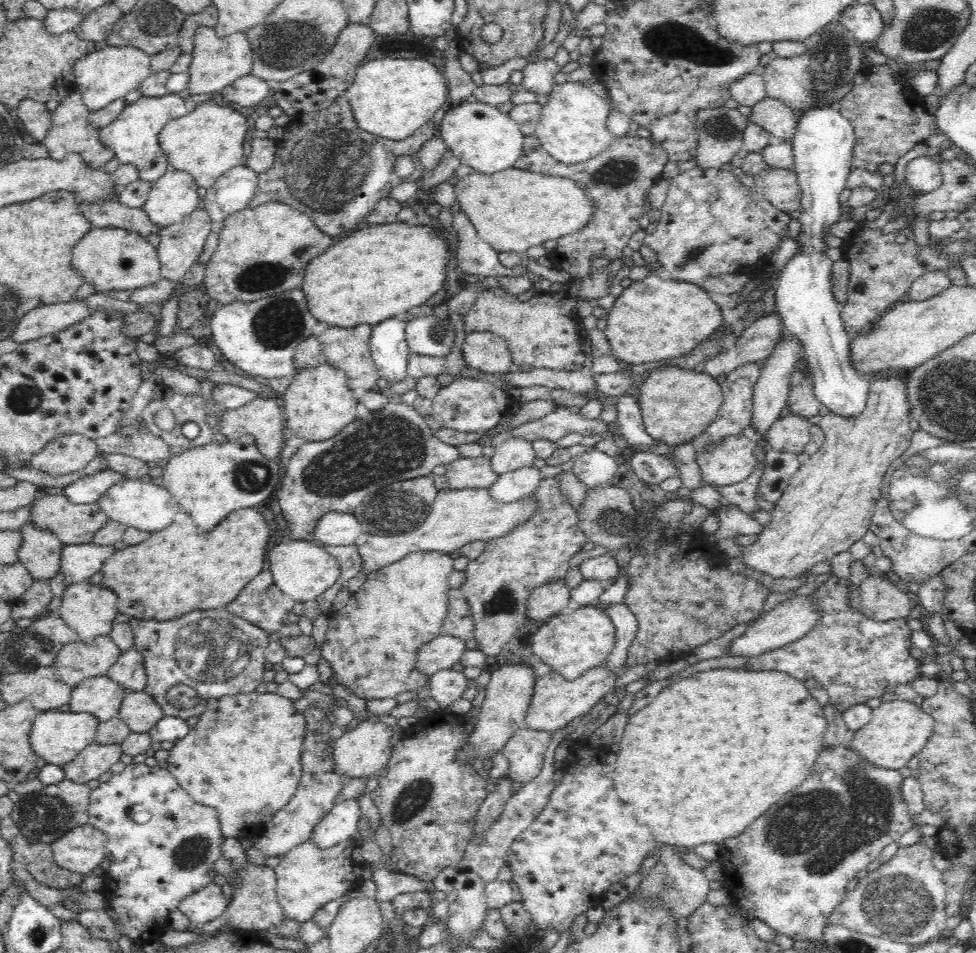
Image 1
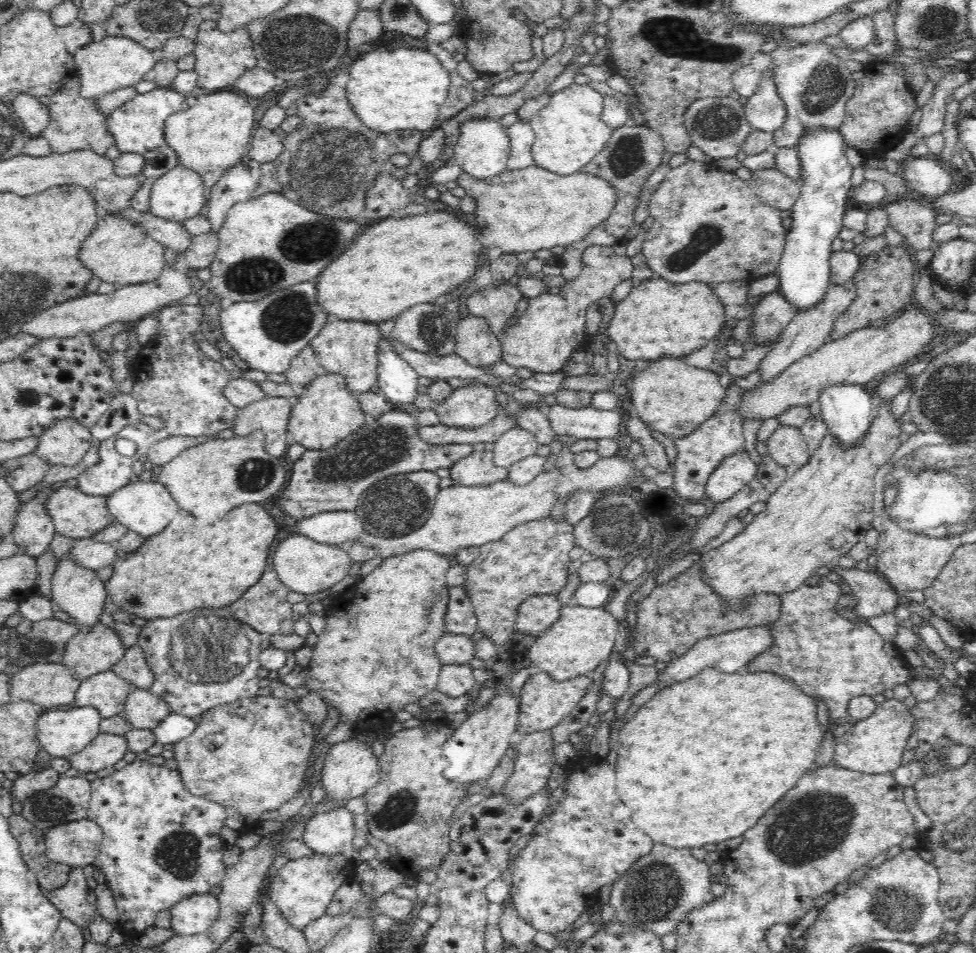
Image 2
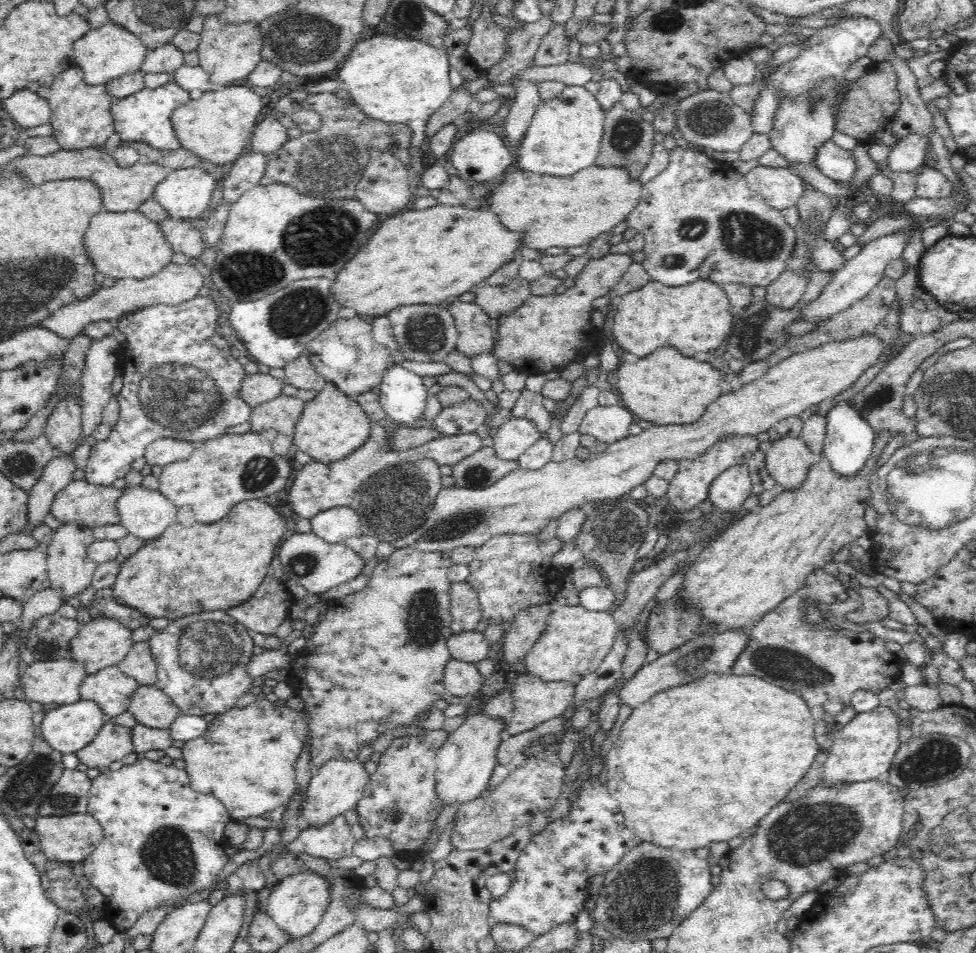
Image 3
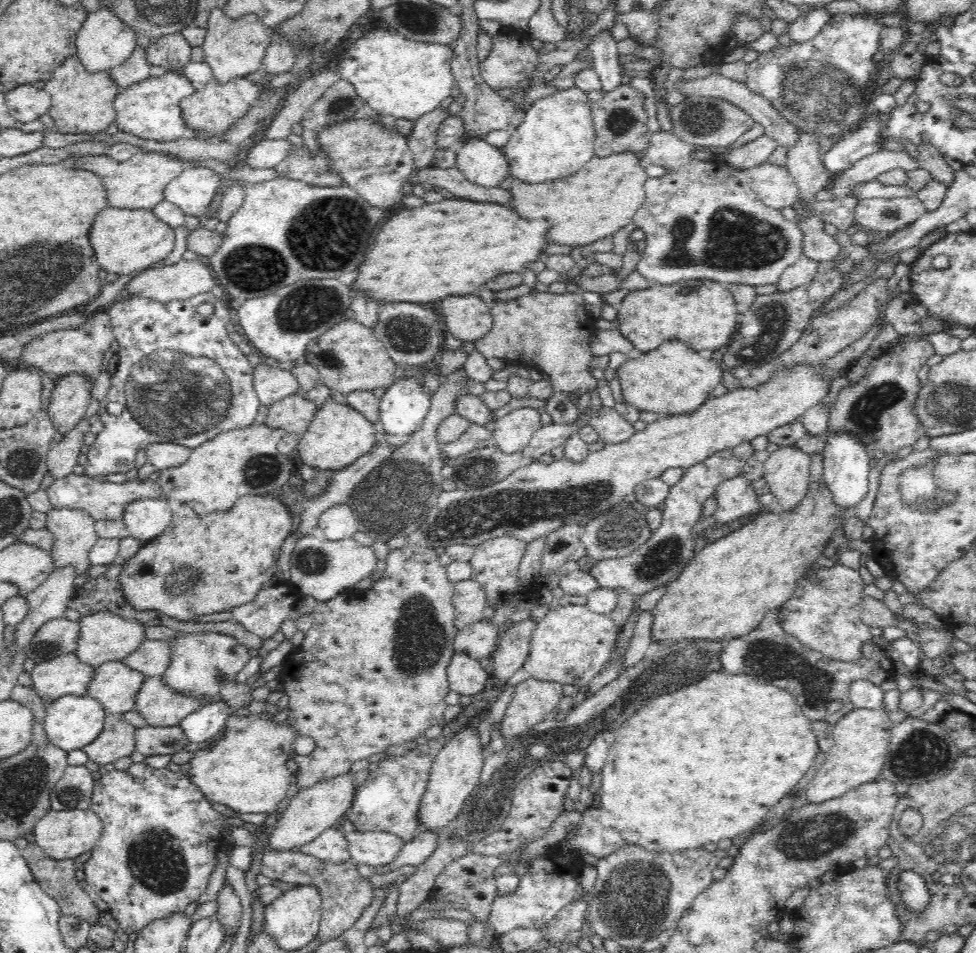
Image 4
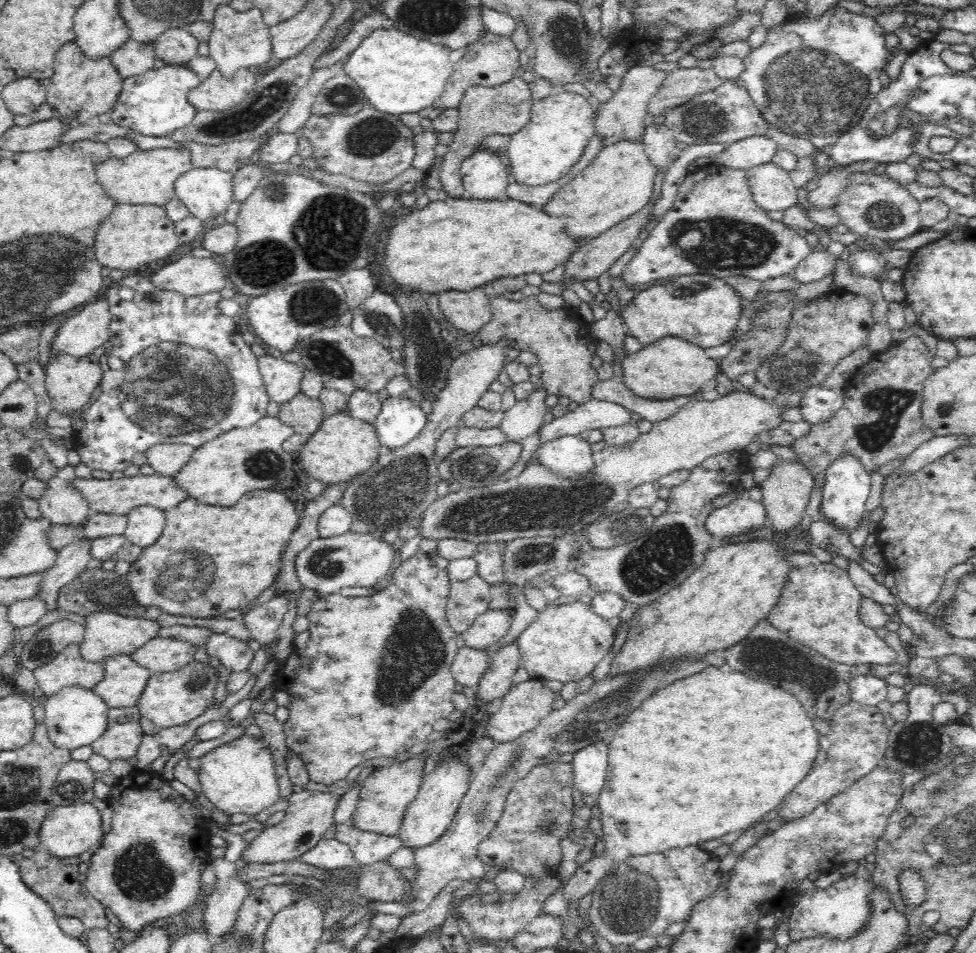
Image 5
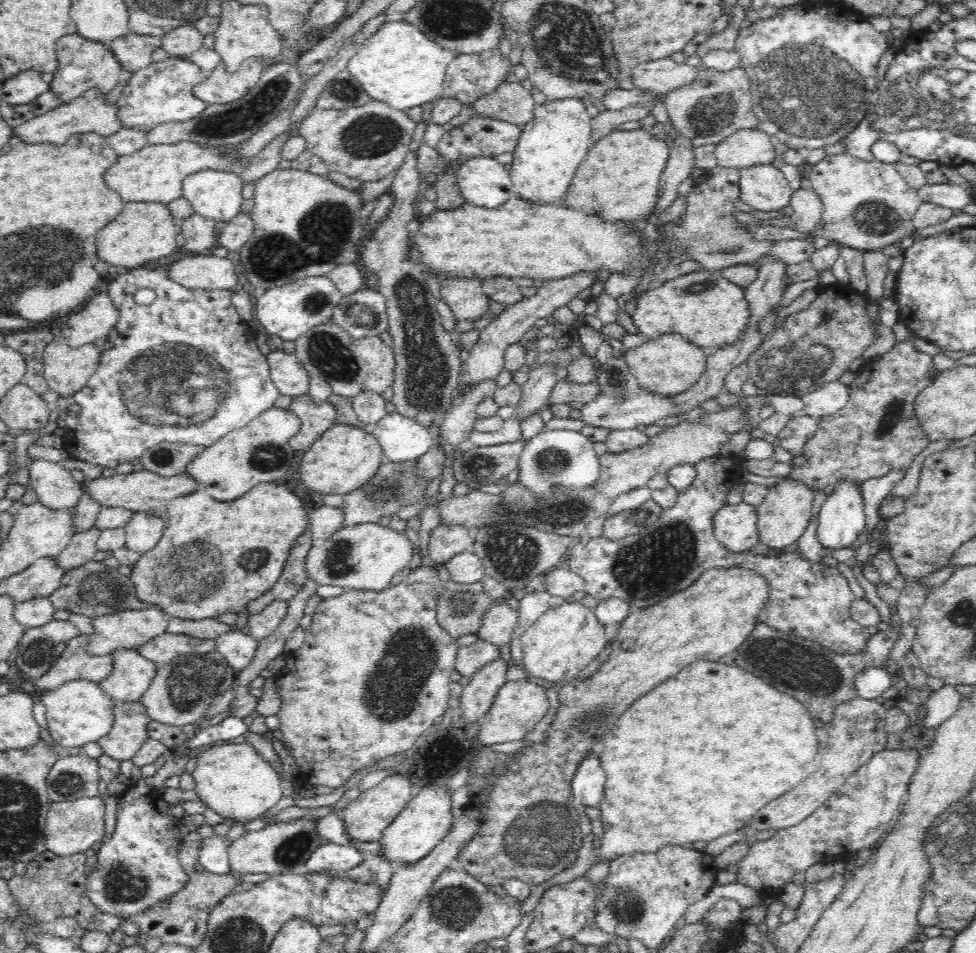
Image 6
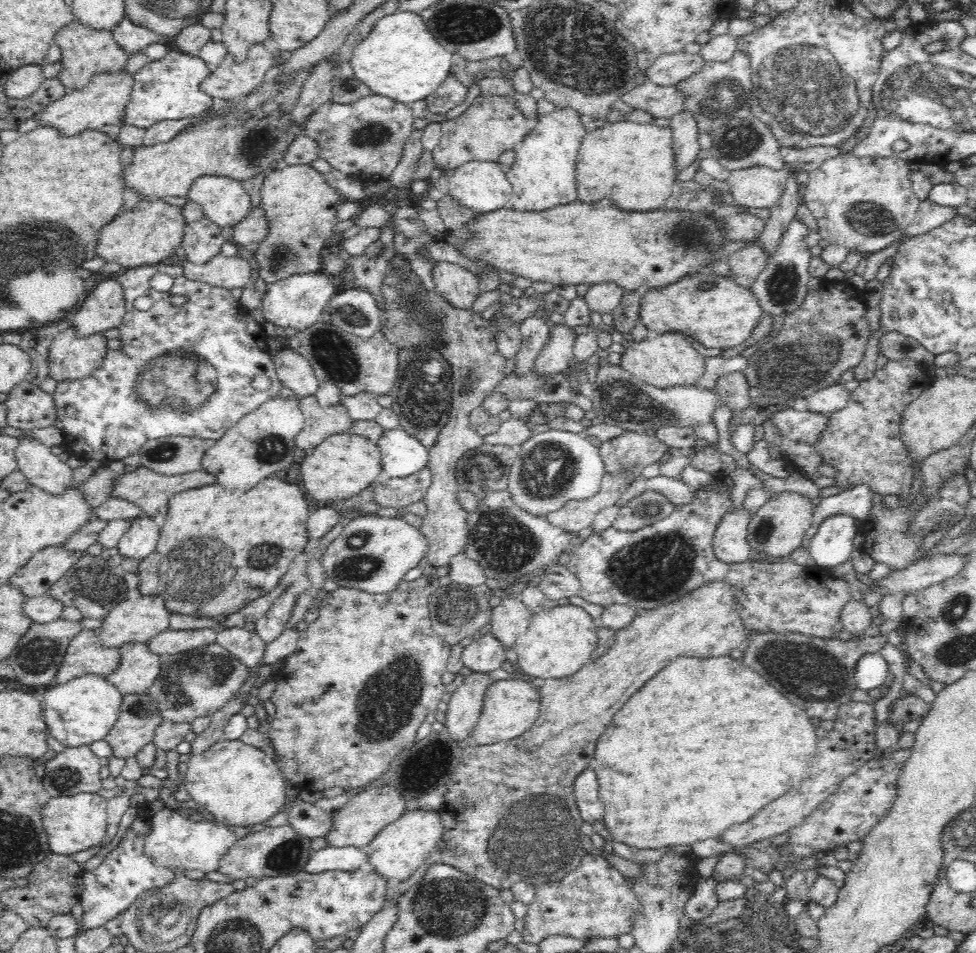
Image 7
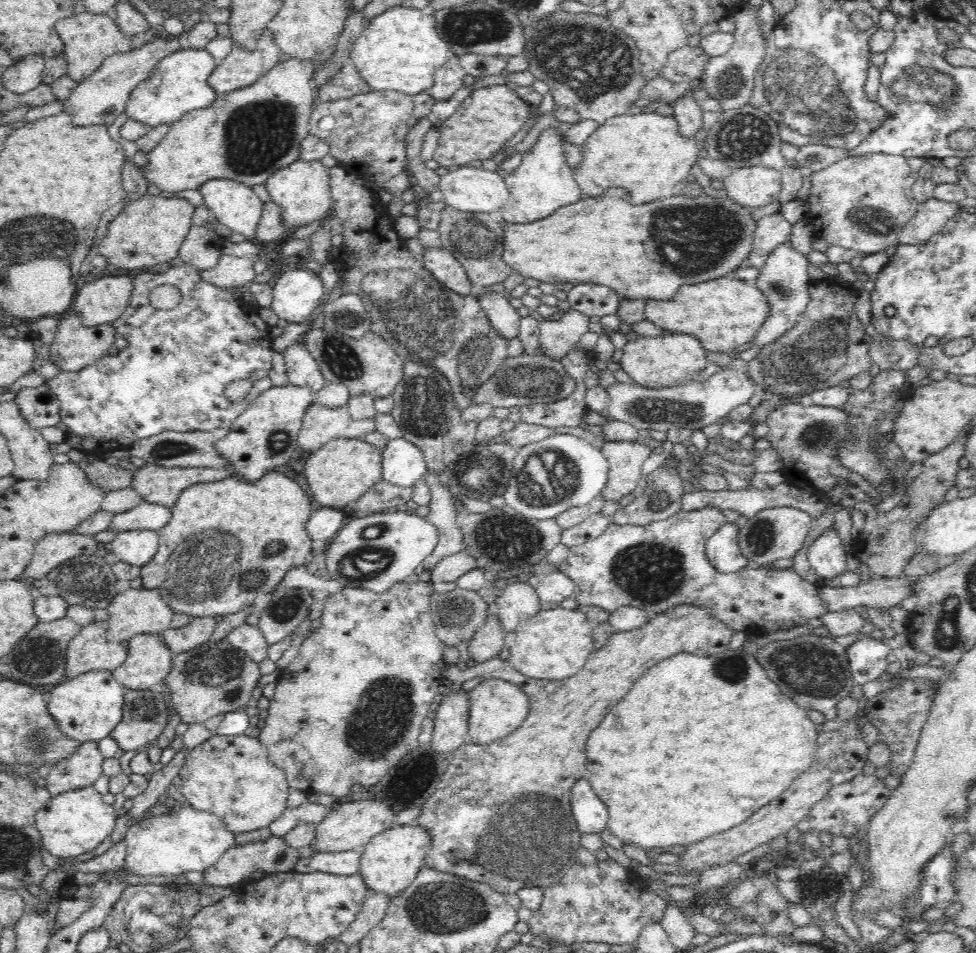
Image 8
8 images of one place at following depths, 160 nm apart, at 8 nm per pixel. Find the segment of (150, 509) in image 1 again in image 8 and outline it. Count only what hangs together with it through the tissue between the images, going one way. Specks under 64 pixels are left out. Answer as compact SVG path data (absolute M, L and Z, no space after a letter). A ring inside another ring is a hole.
M128 530L117 533L109 544L119 561L143 567L158 551L159 534L155 530Z

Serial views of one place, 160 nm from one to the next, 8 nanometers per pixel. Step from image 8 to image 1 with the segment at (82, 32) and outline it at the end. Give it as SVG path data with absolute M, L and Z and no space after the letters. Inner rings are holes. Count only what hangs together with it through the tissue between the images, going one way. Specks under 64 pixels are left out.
M78 88L63 98L57 108L51 112L51 127L42 140L46 145L49 158L62 160L72 152L81 154L91 168L102 168L115 157L114 151L110 150L99 137L100 129L90 125L90 109L84 104L82 93Z

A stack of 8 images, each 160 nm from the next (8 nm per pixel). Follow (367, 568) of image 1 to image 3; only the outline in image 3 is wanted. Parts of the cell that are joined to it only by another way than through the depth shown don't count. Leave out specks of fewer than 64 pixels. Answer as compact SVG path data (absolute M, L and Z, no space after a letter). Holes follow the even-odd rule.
M873 333L842 340L830 342L816 348L793 354L781 360L766 371L760 378L753 380L750 384L742 385L736 391L720 395L714 402L711 402L706 412L696 421L688 424L667 424L658 425L654 423L648 429L644 429L638 436L629 435L608 446L607 450L599 453L590 453L585 459L578 457L565 460L564 462L550 461L542 468L526 470L518 467L516 470L506 474L498 480L482 489L462 488L458 486L444 487L437 494L434 506L428 513L424 524L405 536L390 541L396 549L412 547L422 552L451 552L458 547L479 547L486 541L500 534L539 534L550 520L559 519L568 510L581 507L593 507L603 500L624 498L629 495L634 486L640 486L653 475L655 466L662 460L694 460L702 456L704 452L712 449L718 442L727 437L756 437L759 432L767 432L777 422L794 416L805 416L810 406L820 404L826 398L832 398L846 390L872 364L878 362L878 357L890 344L884 344Z

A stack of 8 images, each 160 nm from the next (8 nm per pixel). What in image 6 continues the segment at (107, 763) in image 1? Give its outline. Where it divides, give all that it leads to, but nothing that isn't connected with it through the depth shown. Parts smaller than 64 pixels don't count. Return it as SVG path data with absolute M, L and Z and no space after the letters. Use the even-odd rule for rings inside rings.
M116 701L113 708L115 720L112 728L97 741L102 747L102 754L114 760L130 760L148 740L151 719L140 701Z

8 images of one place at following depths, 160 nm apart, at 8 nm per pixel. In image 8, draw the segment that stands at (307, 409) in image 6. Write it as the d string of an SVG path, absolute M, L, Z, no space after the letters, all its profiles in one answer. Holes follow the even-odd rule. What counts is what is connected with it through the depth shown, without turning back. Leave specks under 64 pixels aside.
M315 401L303 416L298 443L300 448L313 452L338 438L363 440L368 432L376 430L375 422L374 418L353 419L347 406L333 409Z

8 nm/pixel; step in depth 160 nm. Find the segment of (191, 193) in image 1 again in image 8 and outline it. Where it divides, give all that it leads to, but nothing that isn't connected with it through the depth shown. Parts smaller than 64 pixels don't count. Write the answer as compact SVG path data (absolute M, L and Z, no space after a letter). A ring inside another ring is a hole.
M214 178L199 191L220 224L230 228L232 233L244 235L246 241L255 239L265 203L250 186L230 178Z

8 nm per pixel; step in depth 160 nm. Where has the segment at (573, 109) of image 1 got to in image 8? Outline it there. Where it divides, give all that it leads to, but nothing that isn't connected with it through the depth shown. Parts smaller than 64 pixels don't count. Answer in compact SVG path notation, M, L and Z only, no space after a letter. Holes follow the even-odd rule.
M550 126L538 136L529 154L525 155L522 164L515 172L505 175L510 199L502 206L502 217L508 224L529 224L543 220L554 214L558 208L578 202L582 198L582 190L575 180L575 174L566 163L563 137L556 130L556 126Z

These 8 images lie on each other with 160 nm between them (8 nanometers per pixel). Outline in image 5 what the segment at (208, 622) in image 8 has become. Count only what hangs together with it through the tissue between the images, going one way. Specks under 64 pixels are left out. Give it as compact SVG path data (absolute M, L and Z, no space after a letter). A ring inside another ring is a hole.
M154 638L136 650L131 657L135 662L154 673L182 669L194 660L197 647L176 638Z

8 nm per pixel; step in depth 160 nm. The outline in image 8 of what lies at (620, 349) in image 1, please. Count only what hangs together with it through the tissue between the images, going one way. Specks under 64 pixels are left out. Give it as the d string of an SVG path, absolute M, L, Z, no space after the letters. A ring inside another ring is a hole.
M731 275L680 287L675 298L670 301L648 299L645 307L645 318L653 322L658 328L661 327L674 333L694 335L710 353L736 354L738 350L748 347L770 313L770 302L756 284L732 278Z

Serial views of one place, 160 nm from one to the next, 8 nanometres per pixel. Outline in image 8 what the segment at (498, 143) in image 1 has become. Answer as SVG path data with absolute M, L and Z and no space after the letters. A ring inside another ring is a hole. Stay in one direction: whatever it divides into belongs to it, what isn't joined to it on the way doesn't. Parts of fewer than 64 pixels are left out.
M477 163L442 171L438 189L446 205L463 212L493 213L501 210L510 199L504 178L500 177L493 167L485 170Z

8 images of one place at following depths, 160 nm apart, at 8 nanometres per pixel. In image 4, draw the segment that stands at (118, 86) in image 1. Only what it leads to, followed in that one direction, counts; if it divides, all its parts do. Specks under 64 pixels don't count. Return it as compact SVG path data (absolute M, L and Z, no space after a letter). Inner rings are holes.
M110 7L87 13L86 20L77 32L75 45L77 46L77 57L86 70L93 72L112 70L115 66L122 64L132 51L137 47L134 30L129 28L122 19L118 18Z

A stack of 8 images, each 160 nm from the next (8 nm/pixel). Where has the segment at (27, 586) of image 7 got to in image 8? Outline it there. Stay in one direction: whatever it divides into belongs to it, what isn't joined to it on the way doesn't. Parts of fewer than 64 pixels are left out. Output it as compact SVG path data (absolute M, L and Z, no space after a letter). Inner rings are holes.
M76 530L66 531L63 533L45 534L40 541L36 543L34 554L30 564L28 564L23 579L29 584L34 580L41 579L46 576L53 568L60 564L64 564L70 559L80 557L82 555L92 556L98 550L98 541L90 534L80 534Z

